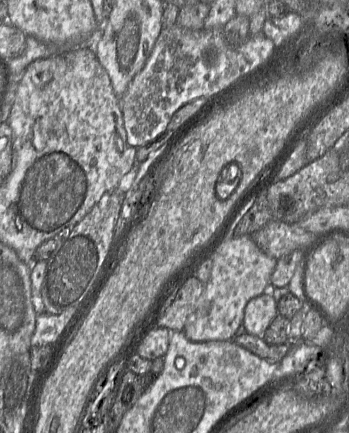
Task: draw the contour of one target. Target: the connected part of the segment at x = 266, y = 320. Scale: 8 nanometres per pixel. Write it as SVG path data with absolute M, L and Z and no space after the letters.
M267 291L248 301L242 325L247 333L262 337L270 322L278 315L277 302Z

